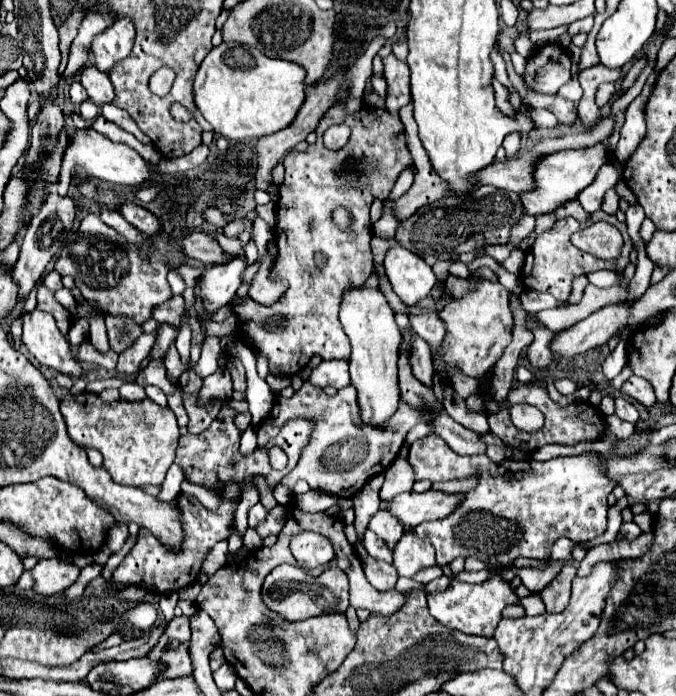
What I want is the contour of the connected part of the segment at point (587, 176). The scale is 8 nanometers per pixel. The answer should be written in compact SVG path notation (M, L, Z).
M595 143L593 147L585 147L579 151L559 151L559 153L543 157L535 169L537 187L533 191L521 195L525 213L533 213L533 215L549 213L549 211L557 209L559 205L563 205L565 201L575 199L579 195L579 191L583 191L587 185L593 183L599 167L609 163L611 159L613 159L613 153L603 143Z

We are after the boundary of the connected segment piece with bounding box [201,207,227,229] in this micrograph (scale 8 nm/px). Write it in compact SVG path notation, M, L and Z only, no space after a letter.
M215 207L205 209L201 217L203 217L207 223L213 223L215 227L221 227L221 229L227 225L227 223L225 223L225 219L223 219L223 215L221 215L221 211L219 211L219 209L215 209Z

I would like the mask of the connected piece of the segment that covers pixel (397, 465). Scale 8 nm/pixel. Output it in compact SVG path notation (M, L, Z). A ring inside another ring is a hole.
M397 457L385 471L385 483L381 489L381 499L389 501L403 491L411 491L413 487L413 467L405 457Z

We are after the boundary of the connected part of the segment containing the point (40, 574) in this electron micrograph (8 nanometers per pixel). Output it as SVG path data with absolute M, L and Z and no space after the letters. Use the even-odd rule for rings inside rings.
M61 557L43 559L33 567L33 577L35 577L33 589L41 595L63 593L77 581L79 571L81 569L75 563L67 563Z

